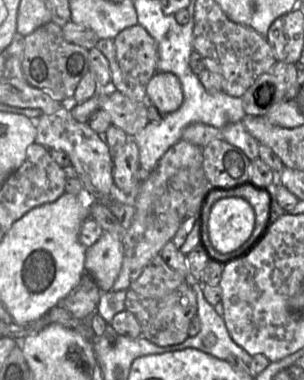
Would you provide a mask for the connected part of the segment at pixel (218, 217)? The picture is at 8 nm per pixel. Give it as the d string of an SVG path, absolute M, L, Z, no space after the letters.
M242 197L222 198L214 203L208 219L213 250L227 253L244 244L252 235L255 212Z

